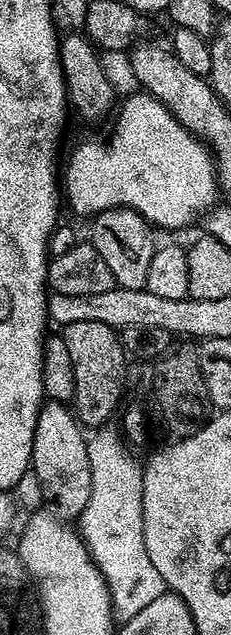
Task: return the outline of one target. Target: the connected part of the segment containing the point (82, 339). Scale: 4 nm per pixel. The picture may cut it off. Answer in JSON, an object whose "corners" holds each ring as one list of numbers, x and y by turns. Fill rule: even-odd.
{"corners":[[75,321,63,328,63,338,71,353,71,369,75,369,75,393,71,400,75,418,85,429,106,426,125,391,127,354,121,336,111,325,103,325,103,321]]}

